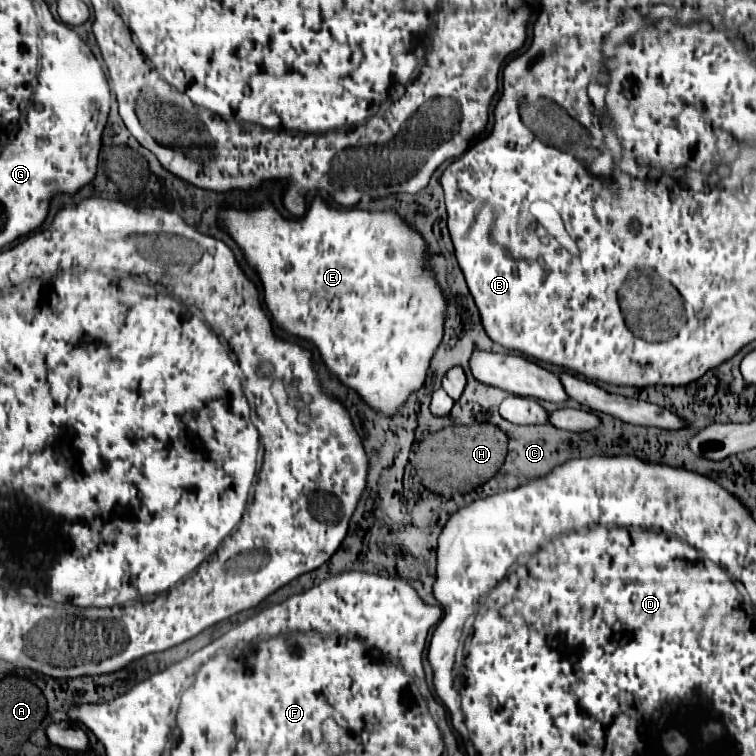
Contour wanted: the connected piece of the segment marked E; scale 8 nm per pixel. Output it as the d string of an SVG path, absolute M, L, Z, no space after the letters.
M314 198L308 212L310 214L306 214L302 220L284 220L280 216L280 212L272 206L264 206L258 210L234 210L232 208L232 210L220 212L220 224L238 242L246 260L258 270L258 276L264 286L264 302L266 302L268 310L272 312L274 320L280 322L281 327L291 336L314 344L320 350L322 360L328 364L328 368L346 386L354 388L364 398L366 404L370 404L376 410L382 410L384 414L396 414L398 406L402 406L408 400L408 396L422 386L430 358L432 358L434 350L438 348L438 342L442 340L442 318L444 318L446 302L442 298L442 292L438 290L438 284L434 282L432 272L426 270L426 258L424 258L426 244L418 232L414 232L404 220L400 220L400 216L394 210L384 210L384 212L338 210L338 208L332 208L328 202L324 202L322 198Z

